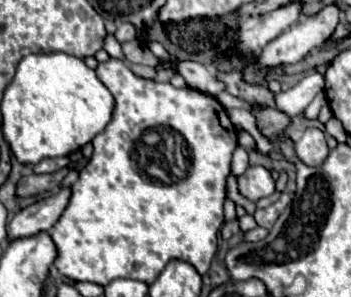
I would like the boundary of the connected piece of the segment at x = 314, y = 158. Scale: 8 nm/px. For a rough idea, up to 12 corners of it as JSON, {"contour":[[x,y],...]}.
{"contour":[[305,129],[295,153],[305,165],[321,165],[329,155],[323,131]]}

